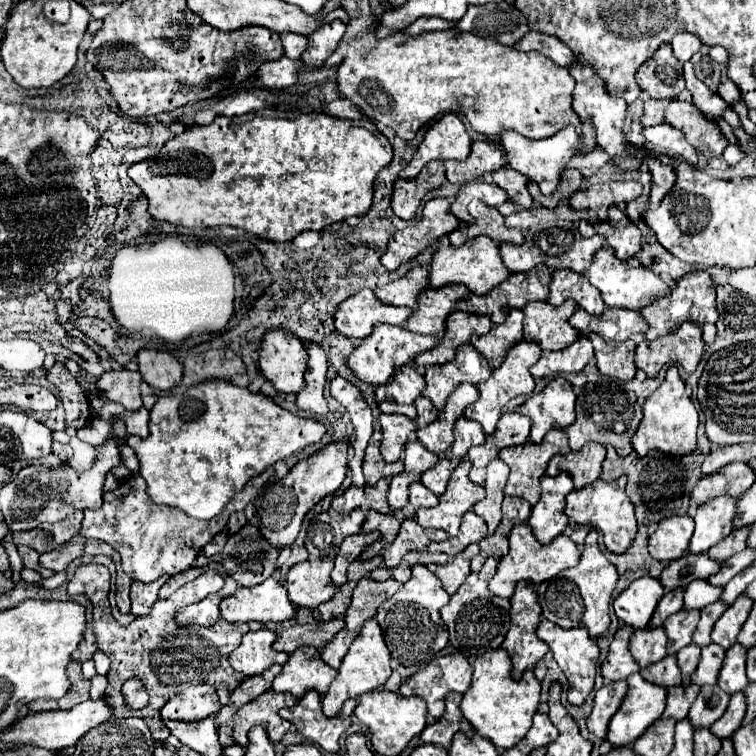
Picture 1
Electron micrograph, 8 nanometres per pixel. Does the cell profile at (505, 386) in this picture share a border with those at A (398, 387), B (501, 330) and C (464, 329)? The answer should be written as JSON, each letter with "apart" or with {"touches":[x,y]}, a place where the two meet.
{"A":"apart","B":{"touches":[506,353]},"C":"apart"}

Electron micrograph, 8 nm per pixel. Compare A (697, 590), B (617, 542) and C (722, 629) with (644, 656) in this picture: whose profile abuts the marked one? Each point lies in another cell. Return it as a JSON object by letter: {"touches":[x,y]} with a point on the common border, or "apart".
{"A":"apart","B":"apart","C":"apart"}

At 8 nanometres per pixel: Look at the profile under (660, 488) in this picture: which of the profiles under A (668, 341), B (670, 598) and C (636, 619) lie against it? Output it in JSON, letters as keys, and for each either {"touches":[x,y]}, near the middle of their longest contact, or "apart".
{"A":"apart","B":"apart","C":"apart"}

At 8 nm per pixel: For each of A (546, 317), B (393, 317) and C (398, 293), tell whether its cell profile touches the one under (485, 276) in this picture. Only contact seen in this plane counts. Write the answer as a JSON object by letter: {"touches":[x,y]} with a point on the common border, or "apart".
{"A":"apart","B":"apart","C":{"touches":[428,276]}}

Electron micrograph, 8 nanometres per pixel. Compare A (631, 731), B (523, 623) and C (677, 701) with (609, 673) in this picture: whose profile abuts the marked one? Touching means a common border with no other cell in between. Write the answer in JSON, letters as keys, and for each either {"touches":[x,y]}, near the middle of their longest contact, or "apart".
{"A":{"touches":[630,675]},"B":"apart","C":"apart"}

